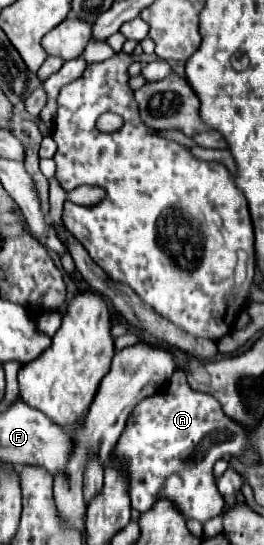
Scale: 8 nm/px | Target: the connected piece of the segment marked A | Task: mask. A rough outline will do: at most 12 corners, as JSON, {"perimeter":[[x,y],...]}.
{"perimeter":[[176,369],[134,407],[114,449],[144,513],[168,497],[206,523],[212,465],[248,441]]}

